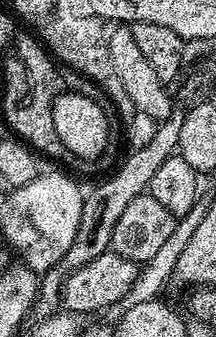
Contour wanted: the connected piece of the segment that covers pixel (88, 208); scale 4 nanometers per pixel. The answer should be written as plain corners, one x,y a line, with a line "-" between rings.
180,108
173,109
173,112
166,120
159,123
154,132
154,140
146,144
146,148
138,148
129,153
129,158
117,168
116,174
112,174
105,180
101,186
96,186
84,200
82,208
82,220
78,224
78,232
74,236
74,244
70,244
70,252
58,263
59,268
53,268
39,279
36,288
36,303
32,306
32,314
37,319
46,319
57,313
62,306
62,295
64,293
65,272
71,272
82,268
82,264
90,264
94,256
102,256
109,253
112,245
112,233
114,224
118,222
118,216
126,210
126,204
134,200
139,194
145,193
158,168
166,159
173,157
178,150
178,136
182,132
182,120
184,119
184,110

